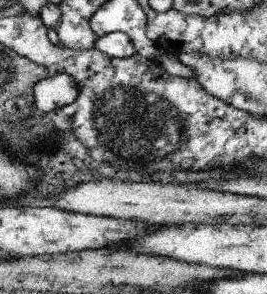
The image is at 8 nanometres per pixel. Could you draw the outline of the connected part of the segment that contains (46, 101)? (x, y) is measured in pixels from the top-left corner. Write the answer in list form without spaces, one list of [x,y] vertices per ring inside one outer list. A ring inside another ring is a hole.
[[[54,72],[34,85],[33,103],[40,112],[52,112],[73,103],[78,95],[77,82],[70,75]]]

